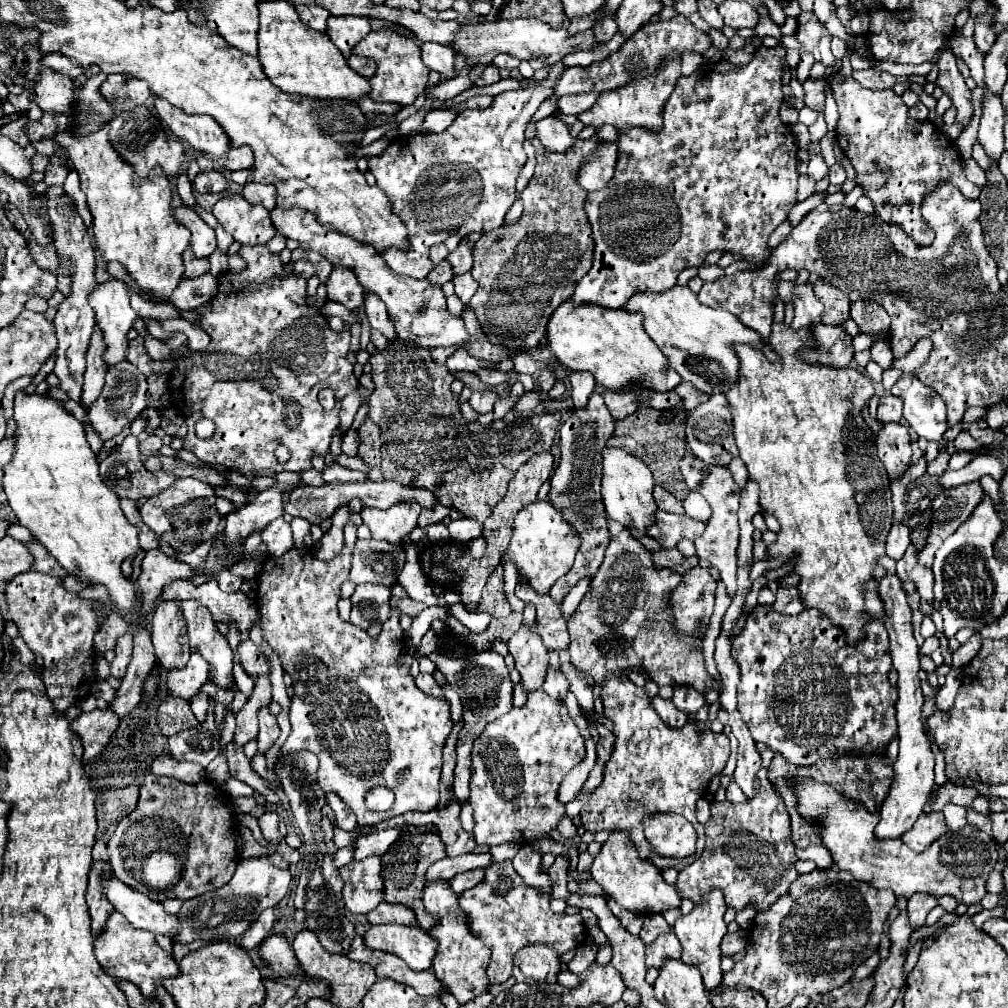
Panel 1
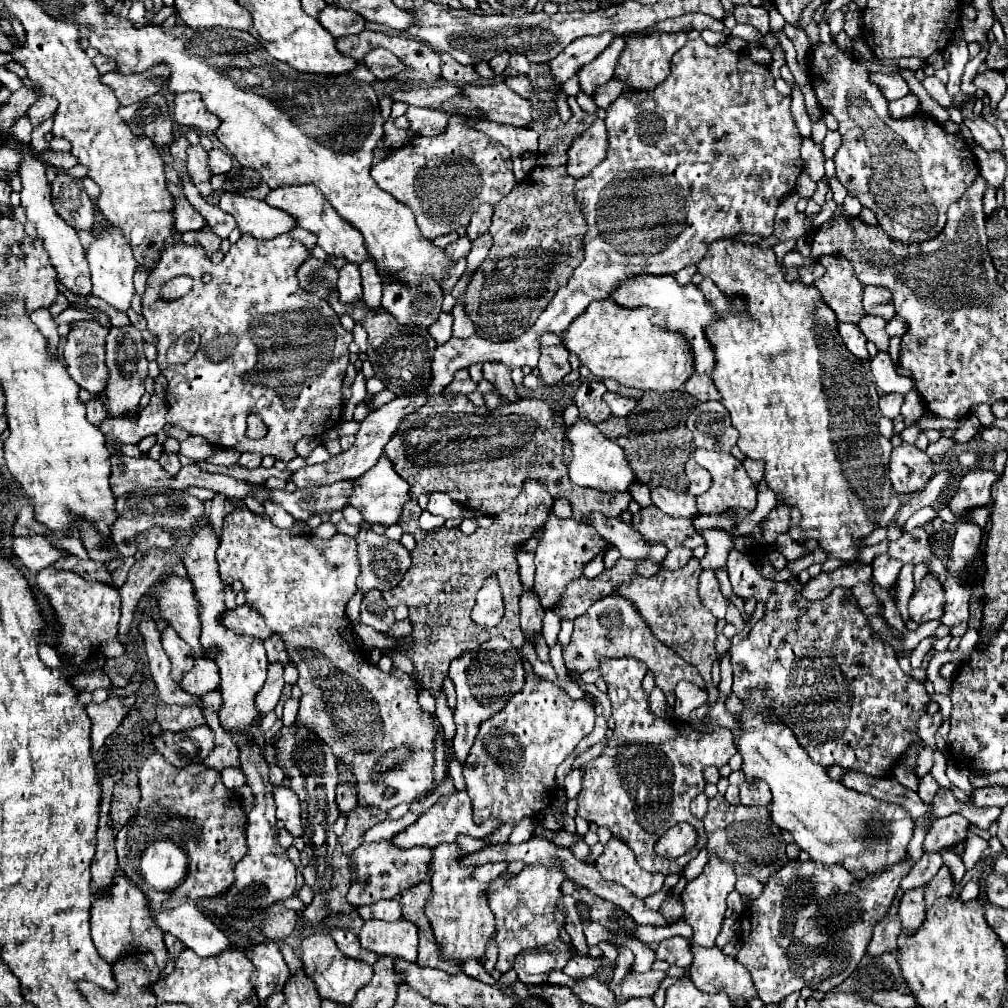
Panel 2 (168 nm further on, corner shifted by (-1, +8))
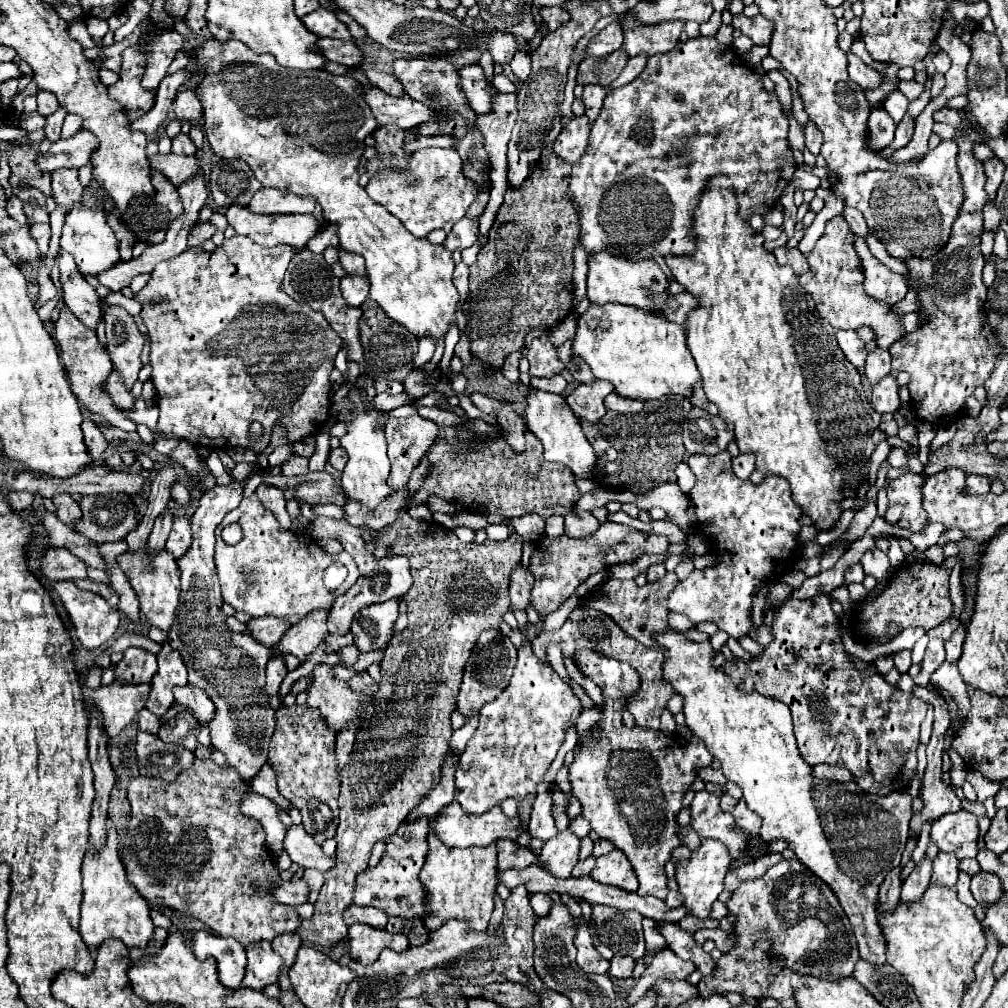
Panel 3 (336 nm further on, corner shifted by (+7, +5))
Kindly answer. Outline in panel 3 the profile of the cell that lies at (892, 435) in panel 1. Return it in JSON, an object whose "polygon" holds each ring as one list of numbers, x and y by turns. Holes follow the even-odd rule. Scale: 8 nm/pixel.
{"polygon":[[905,474,887,486,889,508,885,512,885,522,907,528,911,532,921,532,929,522,923,508,923,478,919,474]]}

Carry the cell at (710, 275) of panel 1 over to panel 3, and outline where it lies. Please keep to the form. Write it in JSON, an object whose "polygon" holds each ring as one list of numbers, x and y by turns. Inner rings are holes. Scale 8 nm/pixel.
{"polygon":[[713,176,711,184,707,184,707,188,703,188,703,196,695,208,695,220,693,220,693,232,695,232,695,252,689,258,679,258,679,256,665,256,665,262,673,274,673,278,685,288,685,292,689,292,691,296,695,296,699,300,695,312,691,312,691,316,687,316,685,322,685,334,687,334,687,348,693,354,697,368,703,376,703,388,705,394,709,398,709,402,713,402,719,408,719,416,735,426,735,440,739,444,739,450,743,452,753,452,757,456,757,470,763,474,779,474,783,478,789,480,791,484,791,492,793,492,793,500,803,508,803,512,813,518,815,528,817,530,827,530,831,528,839,516,841,516,841,484,847,484,855,490,859,490,861,482,865,482,869,478,869,466,871,462,871,454,875,450,875,444,871,440,873,430,879,426,881,422,881,414,875,412,871,408,871,402,865,396,863,384,861,384,861,374,857,372,855,366,851,366,841,348,837,346,835,340,835,330,831,324,827,324,819,312,815,310,815,302,811,300,811,296,807,296,807,292,801,288,799,278,795,276,795,272,791,272,791,266,779,266,773,252,765,250,763,246,763,236,759,232,755,232,747,220,739,218,739,202,735,200,735,192,731,188,731,180,727,176]]}

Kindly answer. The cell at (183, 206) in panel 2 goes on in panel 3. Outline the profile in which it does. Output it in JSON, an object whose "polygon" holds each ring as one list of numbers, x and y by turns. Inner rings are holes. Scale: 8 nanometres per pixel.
{"polygon":[[153,172,153,188,155,188,155,192,151,196,147,196,147,194,135,196,135,200,131,200,131,204,127,206,127,212,123,212,123,216,121,216,121,224,129,232,133,232,137,242,145,242,145,244,163,242,169,224,183,212,183,204,177,194,177,188,161,172]]}

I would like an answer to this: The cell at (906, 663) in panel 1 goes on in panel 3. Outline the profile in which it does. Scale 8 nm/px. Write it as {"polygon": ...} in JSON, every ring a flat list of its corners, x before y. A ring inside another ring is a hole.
{"polygon":[[879,548,867,550,865,556,861,558,861,564,863,564,863,568,865,568,865,574,875,576,879,582,887,582,887,578,889,578,891,572,893,572,887,554,881,552]]}

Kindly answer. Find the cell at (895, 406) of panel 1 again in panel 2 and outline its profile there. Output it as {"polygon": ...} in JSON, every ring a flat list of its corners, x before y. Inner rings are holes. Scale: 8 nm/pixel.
{"polygon":[[885,393,885,395,881,395,881,399,879,399,881,415,885,415,885,417,889,417,889,419,899,417,901,405,903,405,903,397,901,397,899,393]]}

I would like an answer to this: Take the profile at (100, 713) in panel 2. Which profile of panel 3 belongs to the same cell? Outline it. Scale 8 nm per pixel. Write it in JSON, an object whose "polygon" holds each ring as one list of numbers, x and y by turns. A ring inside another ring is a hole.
{"polygon":[[113,682,109,686,99,686,91,690,83,686,83,696,87,708,97,708,103,714,103,726,107,736,117,736,139,710,143,710,147,696,151,692,151,684,119,684]]}

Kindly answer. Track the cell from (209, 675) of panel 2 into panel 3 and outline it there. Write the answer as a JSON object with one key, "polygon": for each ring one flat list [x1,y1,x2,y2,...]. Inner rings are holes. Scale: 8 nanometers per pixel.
{"polygon":[[191,684,177,686,177,688,173,688,173,694,175,694,175,702,183,704,187,708,187,712,193,714,193,718,197,720,199,726,205,726,213,720,215,706,201,688,195,688]]}

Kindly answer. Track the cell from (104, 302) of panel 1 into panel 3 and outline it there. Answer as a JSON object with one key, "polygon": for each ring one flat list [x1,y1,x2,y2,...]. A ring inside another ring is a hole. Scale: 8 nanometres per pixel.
{"polygon":[[83,202,75,204,75,208,71,208,71,212,67,212,67,216,65,216,65,226,63,226,63,234,61,234,61,248,75,258,81,272,91,274,95,278,101,272,105,272,111,266,121,262,117,240,105,220,105,212,97,206,89,206]]}

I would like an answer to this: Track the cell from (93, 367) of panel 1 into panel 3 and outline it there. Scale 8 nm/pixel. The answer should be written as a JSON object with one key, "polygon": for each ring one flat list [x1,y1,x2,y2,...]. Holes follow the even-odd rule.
{"polygon":[[83,420,81,428,83,428,83,434,85,434,85,444,87,444,87,448,91,450,93,458,99,460,101,454,103,454,103,452,107,450,107,446,109,446,107,440,103,438,99,426,97,426,95,422,91,422,91,420]]}

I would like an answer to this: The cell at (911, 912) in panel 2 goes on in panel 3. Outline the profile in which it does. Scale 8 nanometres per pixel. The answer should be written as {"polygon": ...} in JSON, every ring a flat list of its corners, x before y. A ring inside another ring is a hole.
{"polygon":[[925,856,923,862,917,864,903,882,903,890,901,890,903,904,913,904,923,896,923,892,929,886,929,880,931,880,931,870,933,870,933,862]]}

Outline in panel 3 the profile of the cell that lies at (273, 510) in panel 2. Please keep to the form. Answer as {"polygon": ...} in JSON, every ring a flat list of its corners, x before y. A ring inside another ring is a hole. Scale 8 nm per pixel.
{"polygon":[[263,482,263,484,257,488,257,496,259,496,259,500,265,504,265,508,269,508,269,510,277,516,279,524,281,524,285,530,289,530,291,518,289,518,289,514,287,514,287,510,285,510,285,494,283,494,283,490,277,488,277,486,273,486,273,484,265,484,265,482]]}

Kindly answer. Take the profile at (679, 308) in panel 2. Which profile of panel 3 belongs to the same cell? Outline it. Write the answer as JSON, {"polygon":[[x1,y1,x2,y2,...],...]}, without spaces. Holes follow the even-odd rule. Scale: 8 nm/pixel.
{"polygon":[[609,250,603,252,595,252,595,256,589,254,589,270,587,270,587,298,593,304,625,304,625,306,641,306,641,308,653,308,657,312,657,308,653,306,653,302,649,300,649,294,661,294,667,292,667,278,661,272,661,268,653,262,653,260,639,260,639,262,629,262,627,258,621,256,613,256]]}

